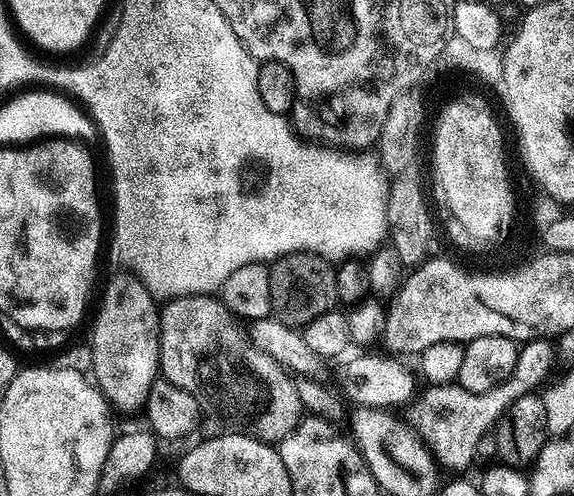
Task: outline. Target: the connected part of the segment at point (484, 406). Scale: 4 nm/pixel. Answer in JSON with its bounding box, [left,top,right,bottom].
[411,339,553,469]

